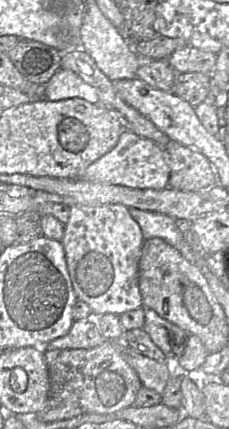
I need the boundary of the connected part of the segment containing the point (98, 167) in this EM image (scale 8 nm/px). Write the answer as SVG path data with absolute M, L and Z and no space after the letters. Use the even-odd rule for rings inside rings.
M122 131L115 147L93 162L81 179L133 189L162 190L168 187L169 166L162 146L130 131Z

